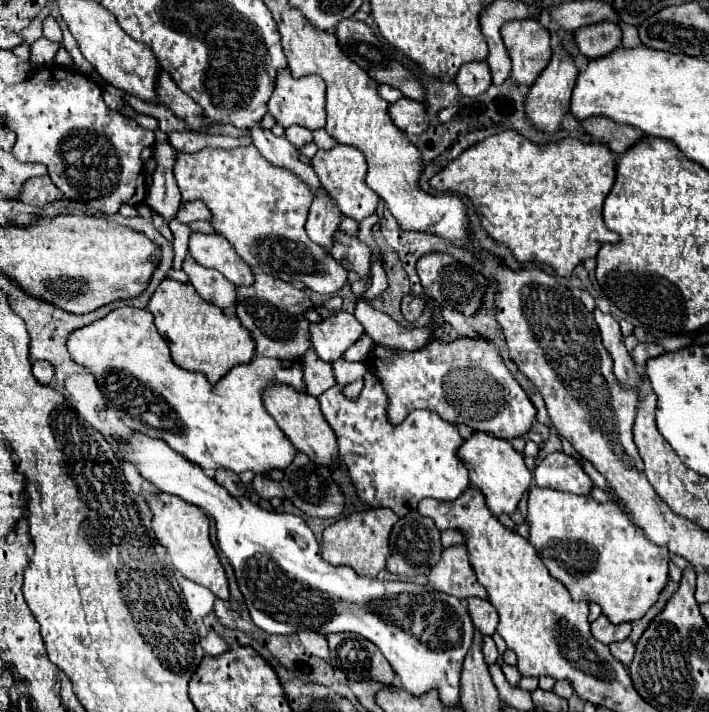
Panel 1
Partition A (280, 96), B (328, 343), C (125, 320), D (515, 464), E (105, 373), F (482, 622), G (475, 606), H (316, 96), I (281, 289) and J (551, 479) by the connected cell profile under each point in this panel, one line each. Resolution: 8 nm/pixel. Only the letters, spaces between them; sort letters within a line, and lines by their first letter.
A H
B
C E
D
F G
I
J

